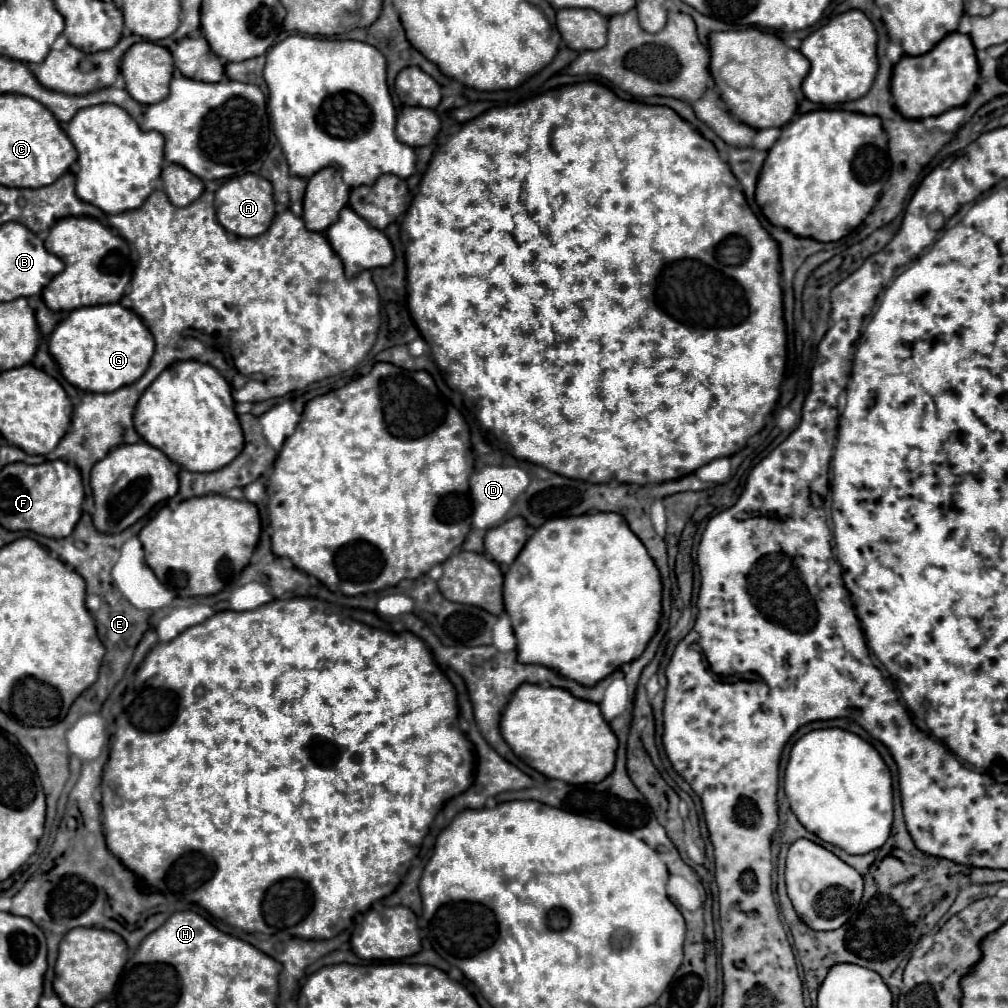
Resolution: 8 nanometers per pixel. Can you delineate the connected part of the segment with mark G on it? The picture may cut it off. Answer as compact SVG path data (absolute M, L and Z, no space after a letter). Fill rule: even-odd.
M120 303L78 307L70 311L70 315L60 321L50 335L50 355L60 365L66 381L92 393L112 393L134 383L148 369L152 353L152 333L136 313Z

